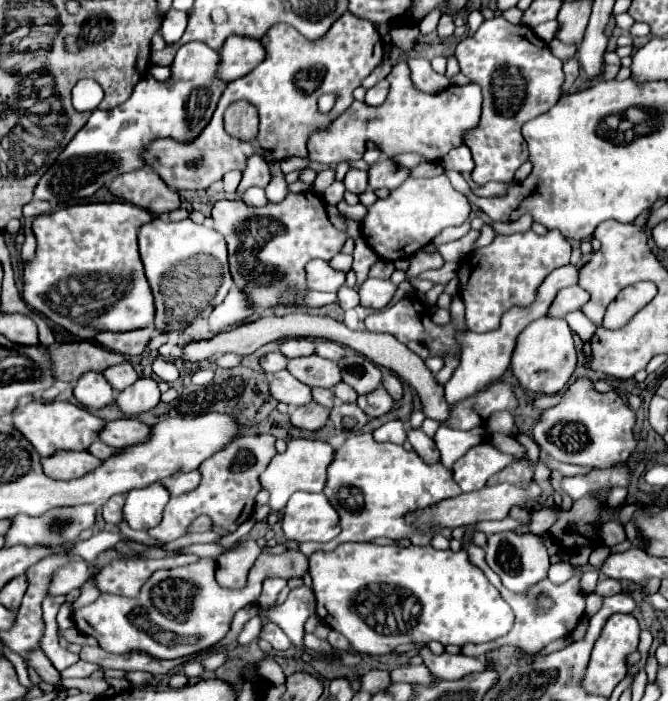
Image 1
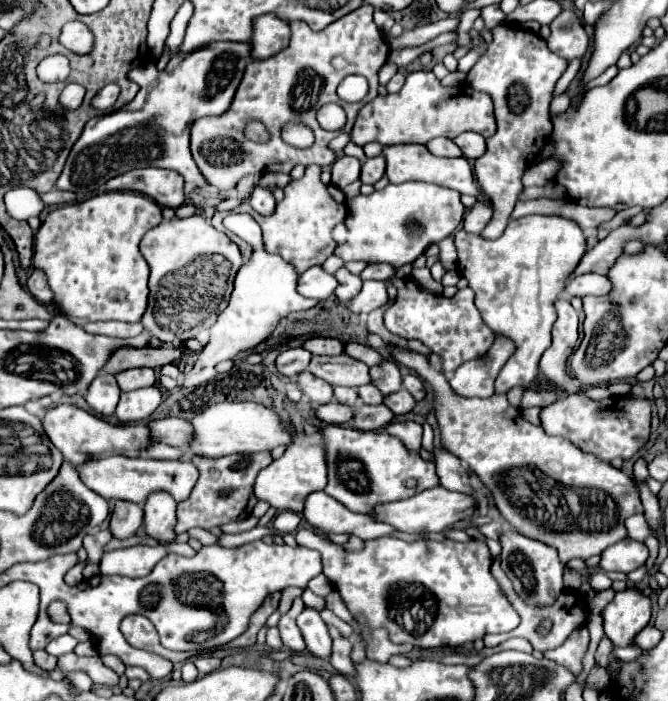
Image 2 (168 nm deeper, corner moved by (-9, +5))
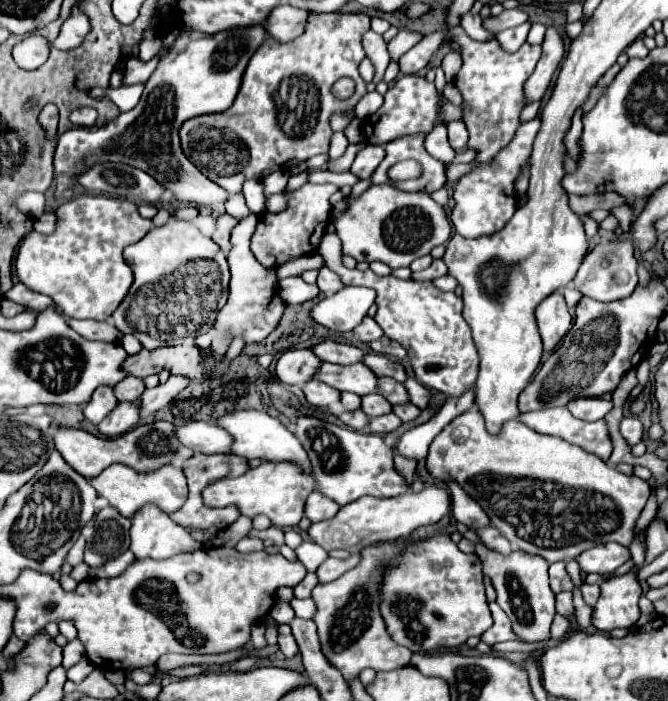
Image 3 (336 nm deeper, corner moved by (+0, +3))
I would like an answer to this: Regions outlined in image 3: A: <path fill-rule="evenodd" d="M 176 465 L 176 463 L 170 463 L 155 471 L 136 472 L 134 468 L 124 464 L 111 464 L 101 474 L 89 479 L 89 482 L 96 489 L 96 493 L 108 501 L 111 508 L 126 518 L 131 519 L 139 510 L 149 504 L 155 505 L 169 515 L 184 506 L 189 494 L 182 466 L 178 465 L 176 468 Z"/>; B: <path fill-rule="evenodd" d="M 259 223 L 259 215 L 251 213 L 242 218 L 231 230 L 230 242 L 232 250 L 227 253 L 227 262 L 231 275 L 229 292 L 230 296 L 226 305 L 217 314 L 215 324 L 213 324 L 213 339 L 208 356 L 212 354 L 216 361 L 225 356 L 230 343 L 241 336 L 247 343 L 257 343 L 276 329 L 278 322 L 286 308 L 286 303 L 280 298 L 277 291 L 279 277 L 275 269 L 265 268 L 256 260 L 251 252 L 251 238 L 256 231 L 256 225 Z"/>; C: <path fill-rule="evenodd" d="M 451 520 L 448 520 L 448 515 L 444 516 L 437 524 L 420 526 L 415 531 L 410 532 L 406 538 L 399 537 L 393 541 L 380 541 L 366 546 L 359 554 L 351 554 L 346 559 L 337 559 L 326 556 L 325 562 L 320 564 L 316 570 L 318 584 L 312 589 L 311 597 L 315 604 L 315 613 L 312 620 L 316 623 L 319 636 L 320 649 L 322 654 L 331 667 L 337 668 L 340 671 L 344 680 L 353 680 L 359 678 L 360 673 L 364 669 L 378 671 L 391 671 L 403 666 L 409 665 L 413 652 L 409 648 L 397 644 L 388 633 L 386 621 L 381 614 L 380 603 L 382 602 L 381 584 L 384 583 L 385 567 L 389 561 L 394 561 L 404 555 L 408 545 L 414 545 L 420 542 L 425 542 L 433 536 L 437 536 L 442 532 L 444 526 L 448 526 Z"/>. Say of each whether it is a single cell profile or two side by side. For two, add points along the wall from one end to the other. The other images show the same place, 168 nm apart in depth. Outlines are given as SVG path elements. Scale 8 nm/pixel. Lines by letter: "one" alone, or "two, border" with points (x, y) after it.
A: one
B: one
C: two, border (359, 554), (358, 561), (350, 569), (330, 581), (318, 581)

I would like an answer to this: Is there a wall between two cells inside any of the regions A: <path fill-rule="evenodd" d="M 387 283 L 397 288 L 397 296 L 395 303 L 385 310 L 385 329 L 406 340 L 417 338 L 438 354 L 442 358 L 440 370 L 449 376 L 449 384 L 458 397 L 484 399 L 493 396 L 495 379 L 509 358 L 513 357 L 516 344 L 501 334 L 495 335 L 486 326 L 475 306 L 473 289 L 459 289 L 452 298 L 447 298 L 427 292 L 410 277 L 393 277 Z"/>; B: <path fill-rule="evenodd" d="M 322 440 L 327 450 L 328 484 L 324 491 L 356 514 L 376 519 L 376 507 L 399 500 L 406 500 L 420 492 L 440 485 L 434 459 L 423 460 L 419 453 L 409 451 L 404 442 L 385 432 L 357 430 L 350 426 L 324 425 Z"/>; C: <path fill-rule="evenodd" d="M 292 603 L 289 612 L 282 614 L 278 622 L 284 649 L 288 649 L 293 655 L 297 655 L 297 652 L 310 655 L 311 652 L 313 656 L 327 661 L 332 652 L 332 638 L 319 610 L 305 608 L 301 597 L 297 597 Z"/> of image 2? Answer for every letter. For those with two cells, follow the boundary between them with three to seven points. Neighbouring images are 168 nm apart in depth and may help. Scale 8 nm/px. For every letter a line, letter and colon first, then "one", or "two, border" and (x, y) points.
A: two, border (495, 335), (485, 353), (465, 361), (449, 376)
B: one
C: two, border (304, 606), (296, 616), (295, 622), (307, 653)

